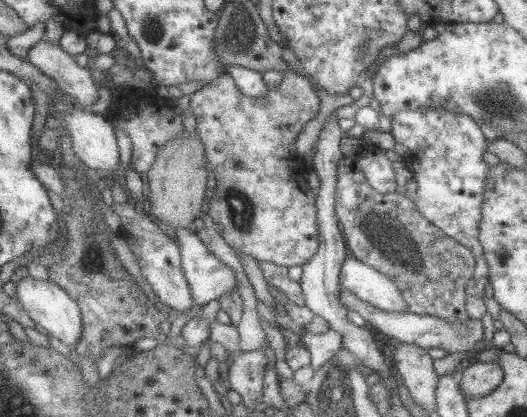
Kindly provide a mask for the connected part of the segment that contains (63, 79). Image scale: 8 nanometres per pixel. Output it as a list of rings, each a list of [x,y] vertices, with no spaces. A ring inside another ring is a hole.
[[[43,40],[34,46],[29,51],[29,62],[34,63],[37,70],[54,79],[59,89],[73,96],[78,105],[89,108],[99,99],[99,91],[90,69],[81,67],[75,61],[75,56],[64,51],[57,42]]]

